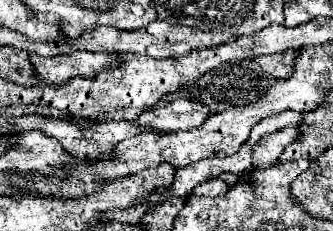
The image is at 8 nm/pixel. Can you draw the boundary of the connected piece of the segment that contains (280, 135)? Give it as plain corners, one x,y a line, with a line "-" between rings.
293,125
285,127
281,131
275,131
271,135
261,137
257,141
257,145
255,145
255,151
253,151
253,167
255,169
265,169
265,167
275,165
275,161
283,153
283,149
291,141
295,141
297,137
299,137
299,133
297,133
297,129

